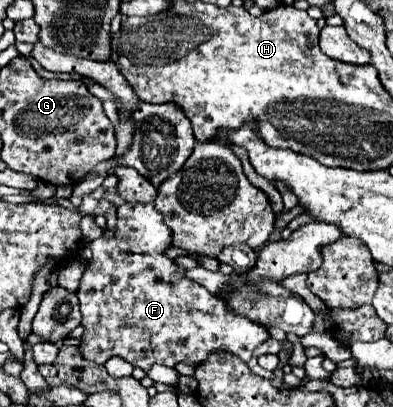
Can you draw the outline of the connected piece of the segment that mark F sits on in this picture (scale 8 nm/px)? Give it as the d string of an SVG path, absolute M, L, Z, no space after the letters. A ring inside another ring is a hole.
M122 204L122 206L118 208L118 224L116 224L114 236L108 238L108 236L104 234L102 238L90 242L90 248L92 248L92 262L86 266L86 272L84 272L82 282L80 282L80 288L78 288L78 292L76 292L76 296L78 296L78 300L80 300L80 308L82 308L82 326L86 328L84 334L82 334L82 344L80 344L84 358L94 360L94 362L98 362L98 364L104 364L110 356L122 356L122 358L128 360L132 366L140 366L144 372L146 372L152 364L164 364L164 366L174 368L174 364L184 362L184 364L190 364L190 366L198 366L198 364L204 362L204 358L206 358L210 352L214 352L214 350L230 350L232 354L236 354L236 356L240 356L244 362L248 362L248 360L252 358L252 350L254 350L258 344L262 344L264 340L270 338L268 330L262 328L262 326L258 326L258 324L254 324L254 322L250 322L250 320L244 318L244 316L232 314L230 308L228 308L220 298L216 298L214 294L210 294L210 292L208 292L204 286L200 286L198 282L186 278L184 270L178 268L170 258L164 256L164 250L166 250L168 246L170 246L170 230L164 226L162 214L158 214L158 210L154 210L152 204L146 204L146 206L126 206L126 204Z

